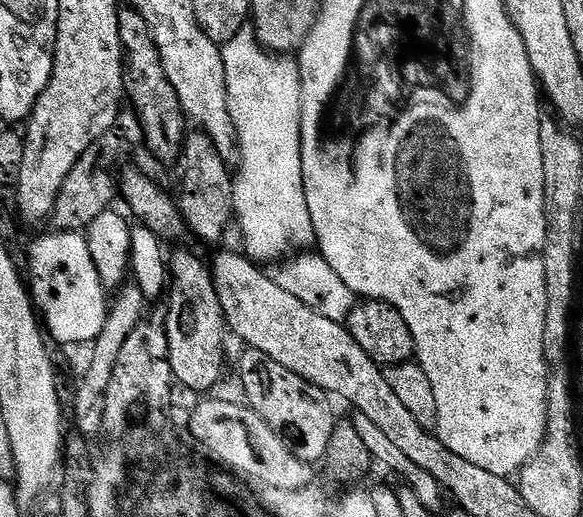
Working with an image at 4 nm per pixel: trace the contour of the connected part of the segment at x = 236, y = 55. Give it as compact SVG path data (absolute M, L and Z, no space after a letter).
M251 25L244 26L234 40L227 42L220 55L226 68L230 116L240 146L234 214L244 233L243 253L260 264L299 255L316 241L302 180L300 63L295 57L265 50Z

